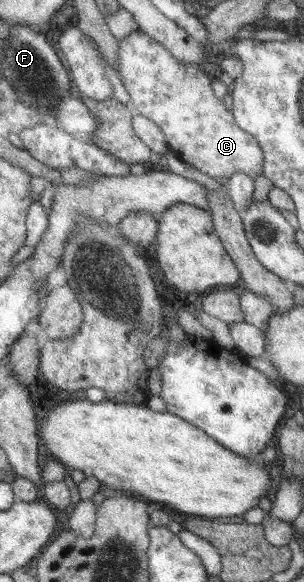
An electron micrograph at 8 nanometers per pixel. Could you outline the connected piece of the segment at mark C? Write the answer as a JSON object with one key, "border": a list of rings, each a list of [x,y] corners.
{"border":[[[140,29],[118,41],[117,71],[130,95],[130,106],[135,113],[159,126],[171,151],[176,152],[183,162],[188,162],[218,182],[227,182],[232,174],[237,173],[247,174],[254,179],[262,174],[263,151],[253,136],[237,126],[232,110],[227,108],[223,100],[215,97],[211,76],[200,70],[200,66],[179,62],[166,46],[154,41]]]}

